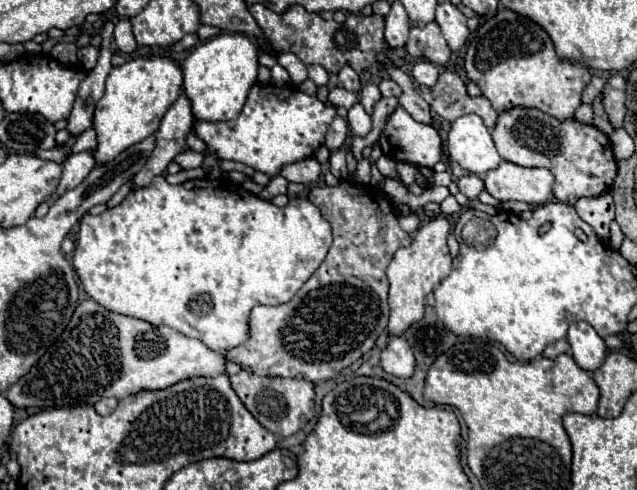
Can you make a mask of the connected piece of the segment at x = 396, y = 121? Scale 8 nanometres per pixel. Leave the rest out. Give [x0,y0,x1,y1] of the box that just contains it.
[379,106,441,168]

